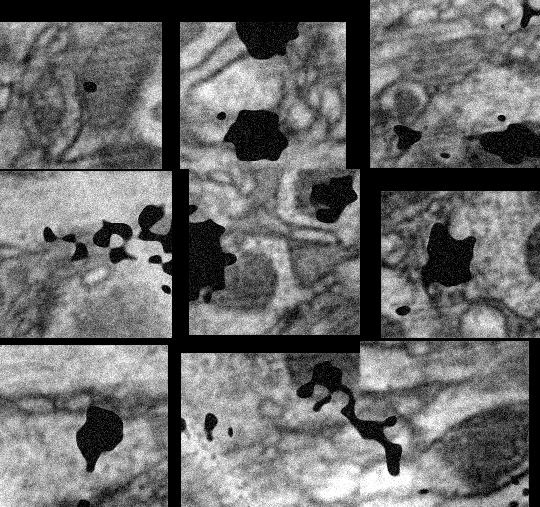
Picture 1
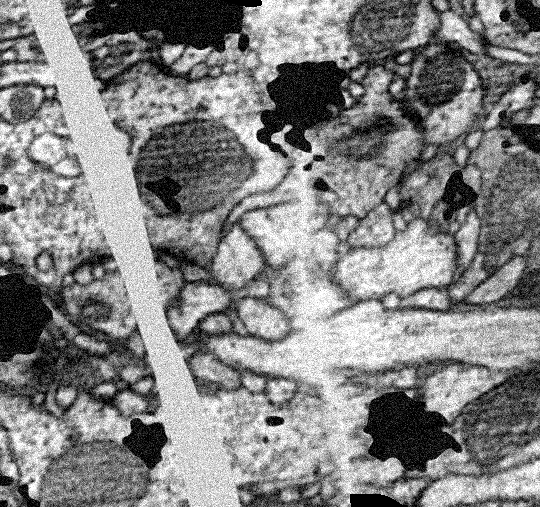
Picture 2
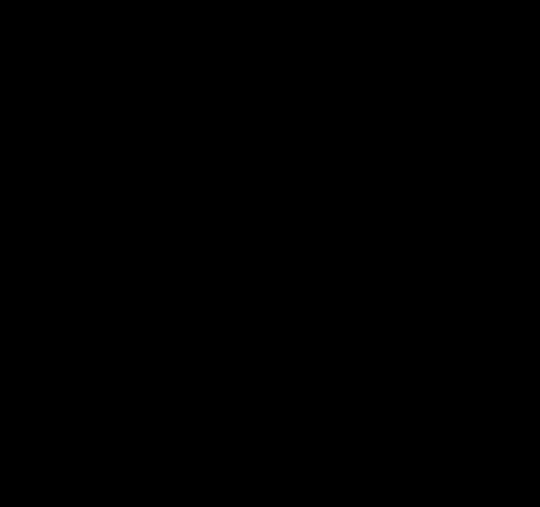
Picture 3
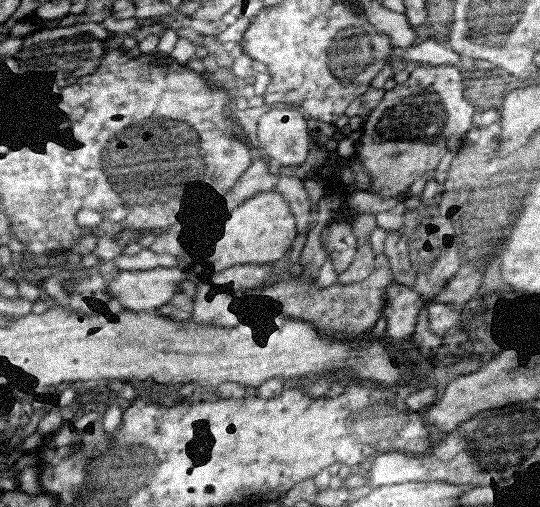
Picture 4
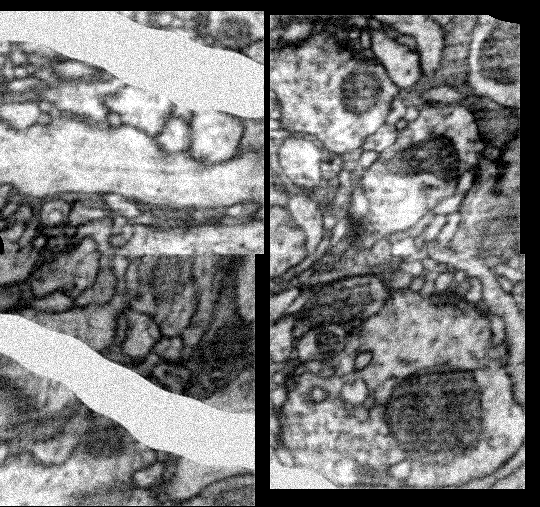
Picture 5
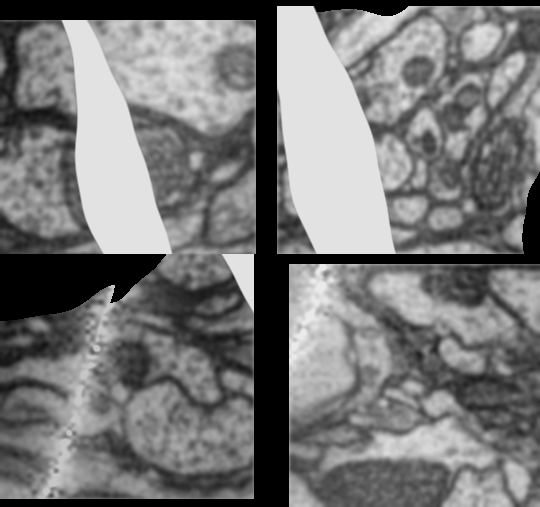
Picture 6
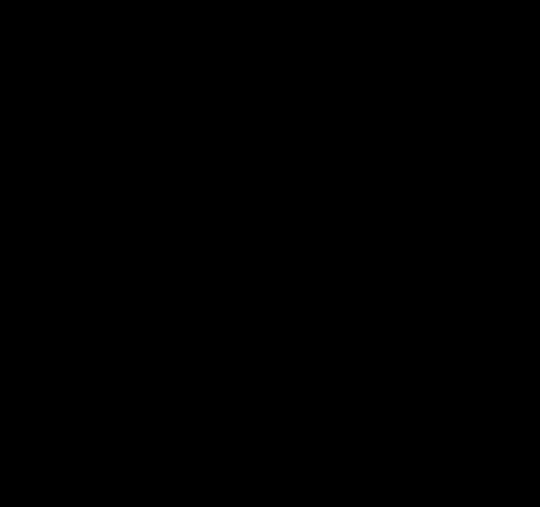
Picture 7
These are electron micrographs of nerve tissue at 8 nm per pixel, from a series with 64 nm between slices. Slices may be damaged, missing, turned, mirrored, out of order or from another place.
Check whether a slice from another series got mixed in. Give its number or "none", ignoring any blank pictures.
6

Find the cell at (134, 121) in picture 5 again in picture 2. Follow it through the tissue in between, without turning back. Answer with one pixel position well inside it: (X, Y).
(198, 300)

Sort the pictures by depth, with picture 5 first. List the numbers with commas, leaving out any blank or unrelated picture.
5, 4, 1, 2

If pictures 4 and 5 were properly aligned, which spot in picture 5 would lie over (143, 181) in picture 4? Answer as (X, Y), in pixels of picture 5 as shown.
(426, 439)

